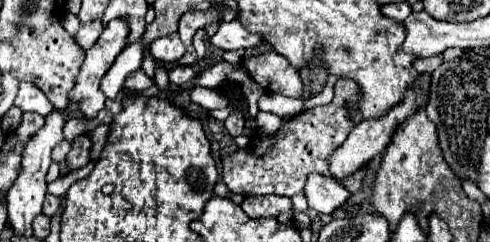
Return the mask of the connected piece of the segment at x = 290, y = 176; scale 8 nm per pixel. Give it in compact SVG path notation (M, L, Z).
M340 78L334 86L334 100L330 104L302 112L286 124L286 130L280 130L274 136L260 136L256 146L246 146L222 158L222 180L228 190L242 196L276 194L290 198L302 192L308 174L318 172L330 176L326 158L346 140L352 130L346 108L346 102L352 98L358 98L358 86L350 78Z

